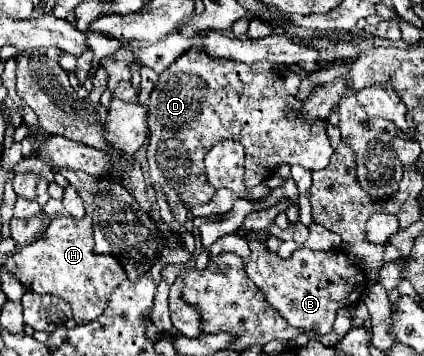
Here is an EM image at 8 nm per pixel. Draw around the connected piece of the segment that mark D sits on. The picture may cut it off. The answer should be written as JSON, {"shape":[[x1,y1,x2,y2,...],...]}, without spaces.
{"shape":[[201,44,189,48,185,54,181,54,181,58,177,58,177,62,173,62,173,66,169,66,163,74,159,74,159,82,151,92,149,112,147,112,149,118,147,158,149,158,149,174,153,188,165,190,165,194,169,196,169,204,181,202,185,206,193,206,209,202,215,190,207,182,203,158,219,140,225,138,239,140,245,148,243,182,249,188,255,188,257,184,265,182,281,162,287,162,291,166,299,164,311,172,327,168,329,158,333,156,333,148,325,132,325,122,319,120,313,126,305,124,303,120,289,122,283,112,285,106,301,108,301,102,285,90,283,74,279,74,271,62,245,66,241,62,227,58,211,58]]}

